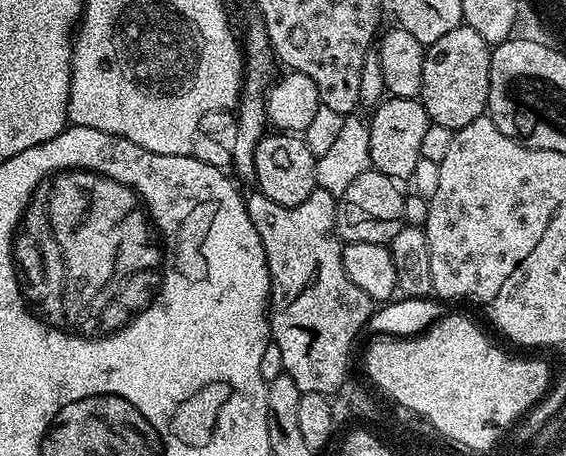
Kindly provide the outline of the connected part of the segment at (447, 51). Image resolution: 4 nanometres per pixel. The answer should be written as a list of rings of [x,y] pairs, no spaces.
[[[465,24],[452,28],[452,32],[440,36],[440,40],[426,47],[420,101],[435,127],[443,126],[446,132],[453,132],[472,124],[472,120],[483,117],[487,113],[491,49],[491,43],[486,42],[484,36],[480,36],[480,32],[476,32]]]

